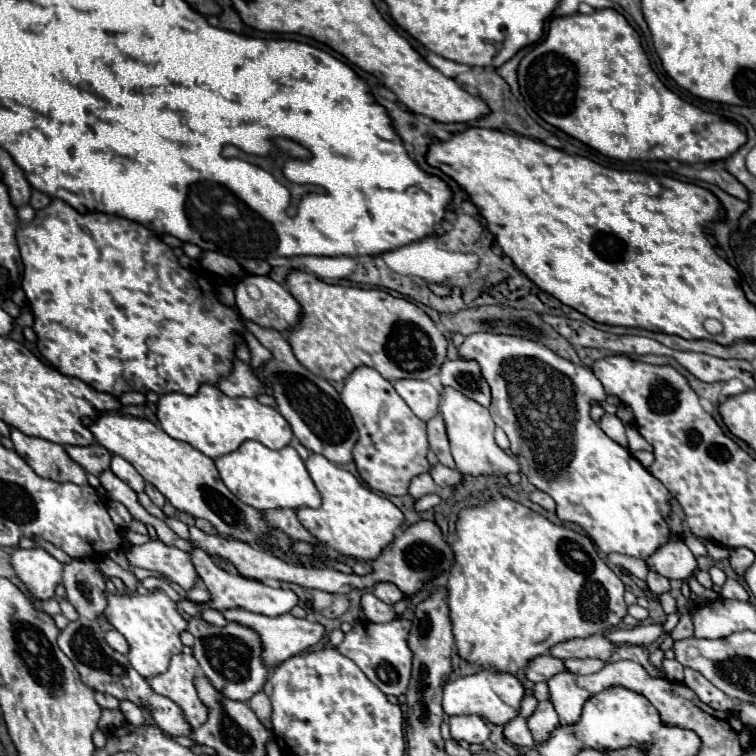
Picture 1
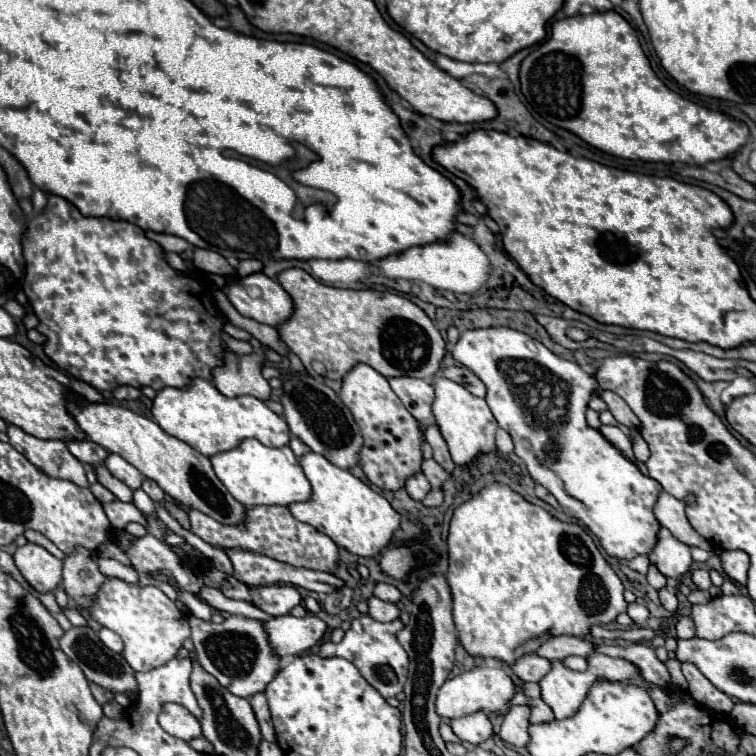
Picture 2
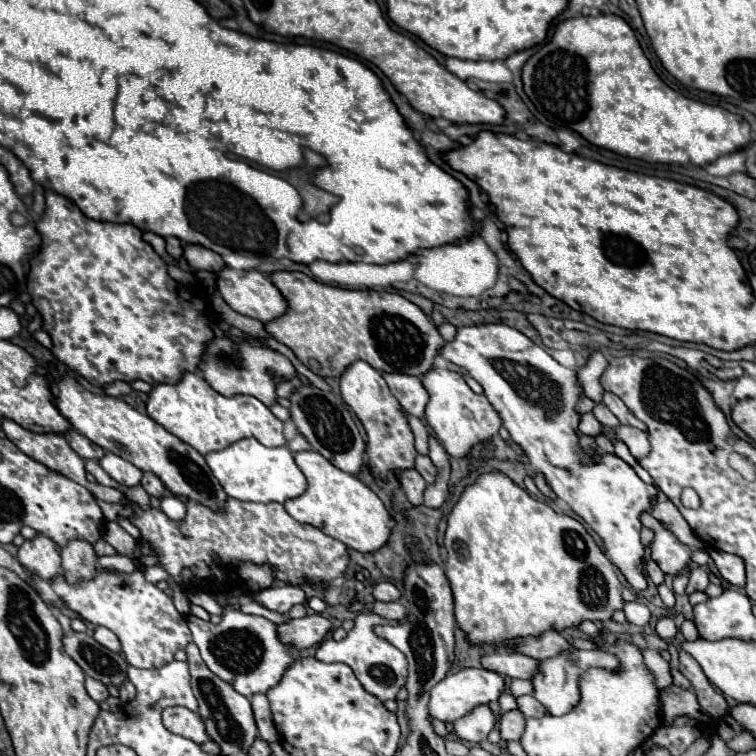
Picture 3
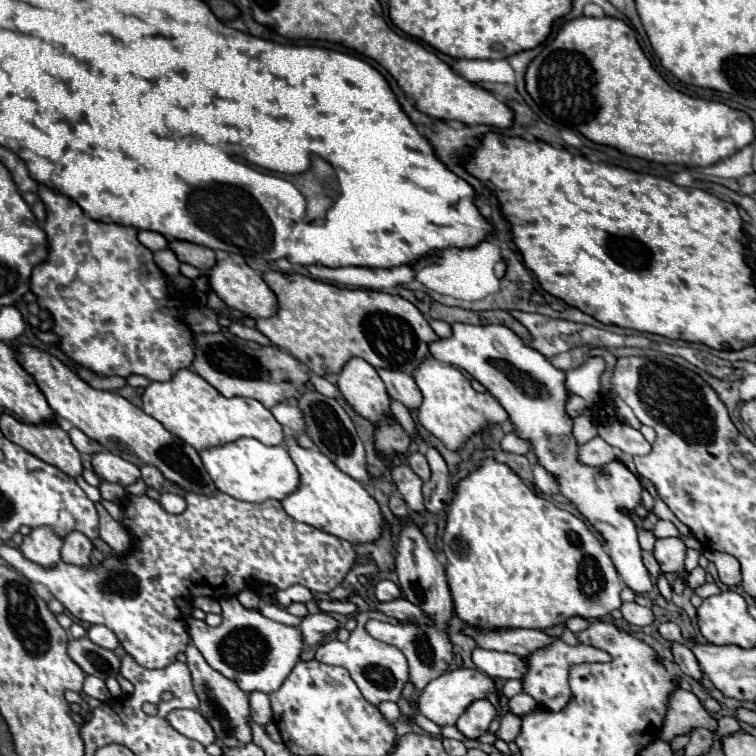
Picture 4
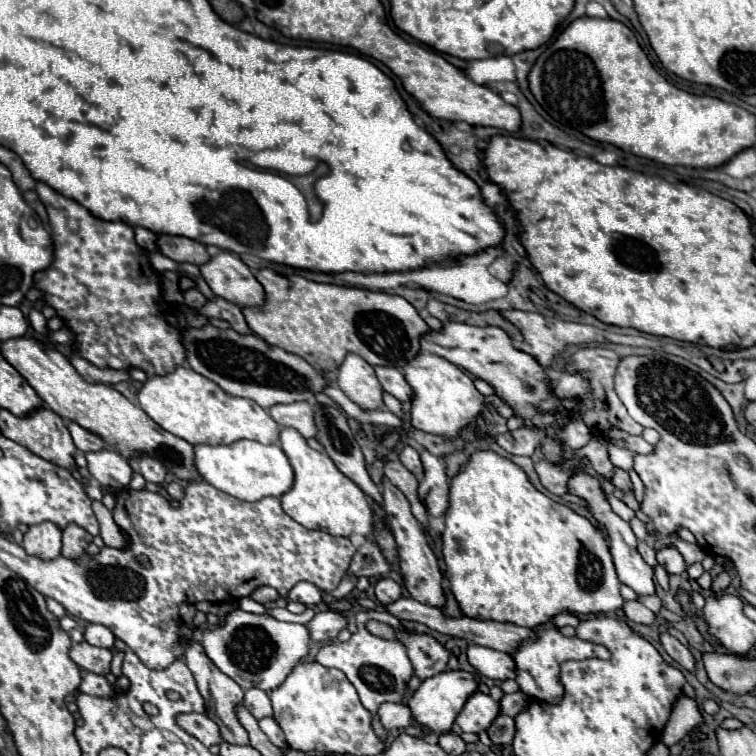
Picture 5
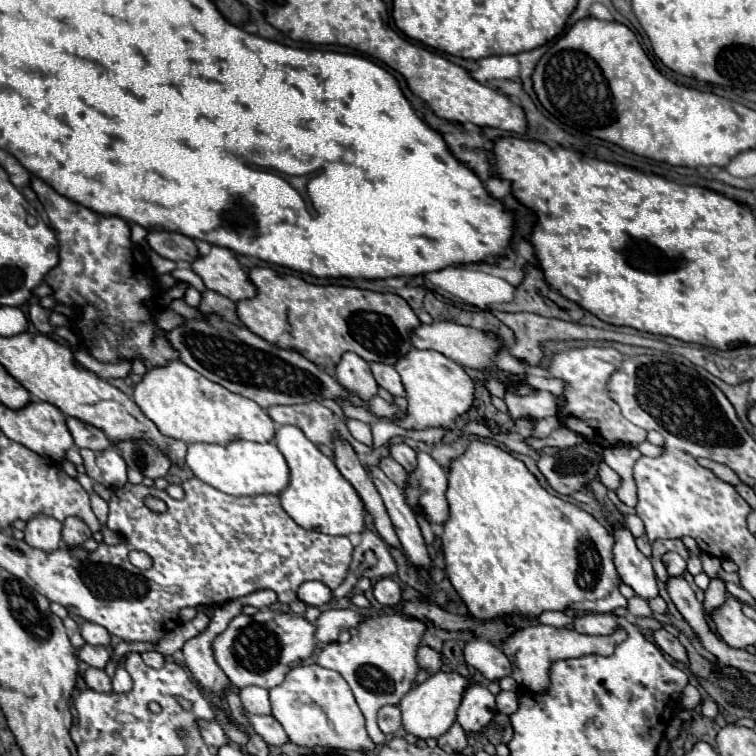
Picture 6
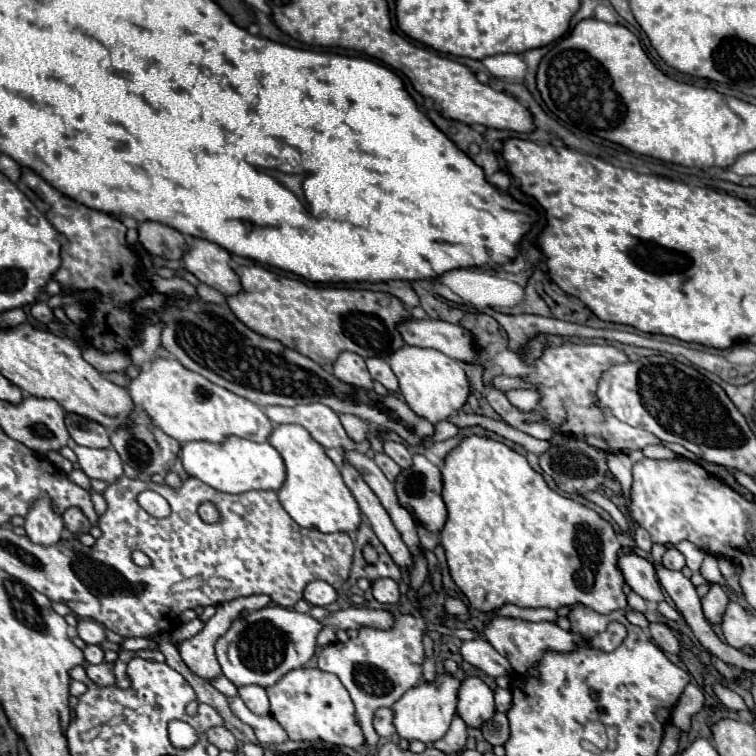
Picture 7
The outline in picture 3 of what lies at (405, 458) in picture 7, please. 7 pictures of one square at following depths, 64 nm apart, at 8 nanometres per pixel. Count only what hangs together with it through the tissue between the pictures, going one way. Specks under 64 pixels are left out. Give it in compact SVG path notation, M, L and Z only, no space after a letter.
M418 454L418 456L416 456L416 462L414 462L414 468L416 468L416 472L418 472L428 484L432 484L432 480L436 480L436 468L434 468L434 464L428 460L428 456Z

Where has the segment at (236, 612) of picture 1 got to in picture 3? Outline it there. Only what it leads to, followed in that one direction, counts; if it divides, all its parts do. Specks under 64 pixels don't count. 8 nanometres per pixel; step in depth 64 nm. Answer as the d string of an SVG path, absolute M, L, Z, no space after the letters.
M308 614L298 620L290 620L278 626L280 640L292 644L294 650L316 646L332 630L332 622L320 614Z

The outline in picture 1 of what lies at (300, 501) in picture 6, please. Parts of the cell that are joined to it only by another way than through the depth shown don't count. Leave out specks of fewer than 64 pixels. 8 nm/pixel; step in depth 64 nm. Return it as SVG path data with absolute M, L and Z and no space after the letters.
M310 454L304 464L320 492L322 504L320 508L298 508L296 516L300 524L304 524L304 528L308 528L314 536L320 536L328 548L340 554L376 560L376 556L380 556L380 552L394 540L394 532L400 528L404 514L386 496L372 492L354 474L332 464L324 456Z

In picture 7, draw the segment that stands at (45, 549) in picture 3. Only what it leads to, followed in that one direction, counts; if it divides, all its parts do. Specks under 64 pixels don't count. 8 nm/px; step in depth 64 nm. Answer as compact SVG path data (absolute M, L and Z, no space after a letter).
M50 498L34 500L24 520L26 534L30 540L36 540L36 544L56 544L64 530L62 516L54 510Z

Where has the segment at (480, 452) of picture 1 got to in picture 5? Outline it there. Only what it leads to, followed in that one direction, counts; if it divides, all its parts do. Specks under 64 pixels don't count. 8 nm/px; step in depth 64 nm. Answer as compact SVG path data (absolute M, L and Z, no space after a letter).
M430 352L416 354L404 366L404 378L414 392L410 424L416 430L430 432L430 434L440 434L444 438L454 438L462 430L462 426L470 424L482 412L486 402L492 402L504 418L514 416L514 410L504 400L500 400L498 396L490 396L490 398L482 396L474 388L474 382L468 374L464 374L458 366L454 366L452 362L444 360L438 354L430 354Z

